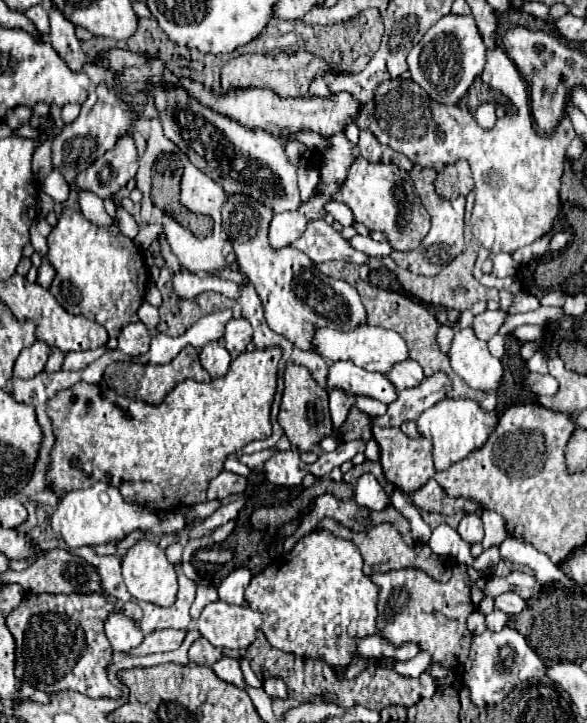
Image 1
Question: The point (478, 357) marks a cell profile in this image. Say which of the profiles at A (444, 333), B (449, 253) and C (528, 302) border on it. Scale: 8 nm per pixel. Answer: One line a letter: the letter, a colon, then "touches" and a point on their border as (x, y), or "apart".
A: touches (451, 340)
B: apart
C: apart

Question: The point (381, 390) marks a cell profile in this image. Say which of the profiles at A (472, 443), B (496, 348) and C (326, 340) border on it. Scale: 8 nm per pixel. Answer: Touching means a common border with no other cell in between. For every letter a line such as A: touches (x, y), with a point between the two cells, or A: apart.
A: apart
B: apart
C: touches (359, 366)

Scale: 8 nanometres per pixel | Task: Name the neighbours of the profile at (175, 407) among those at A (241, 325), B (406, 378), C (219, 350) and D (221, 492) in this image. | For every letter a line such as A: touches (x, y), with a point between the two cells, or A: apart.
A: touches (240, 353)
B: apart
C: touches (225, 373)
D: touches (210, 482)

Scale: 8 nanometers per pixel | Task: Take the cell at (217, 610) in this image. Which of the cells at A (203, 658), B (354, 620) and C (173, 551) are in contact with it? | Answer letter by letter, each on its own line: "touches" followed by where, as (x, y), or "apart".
A: touches (216, 645)
B: touches (258, 611)
C: apart

